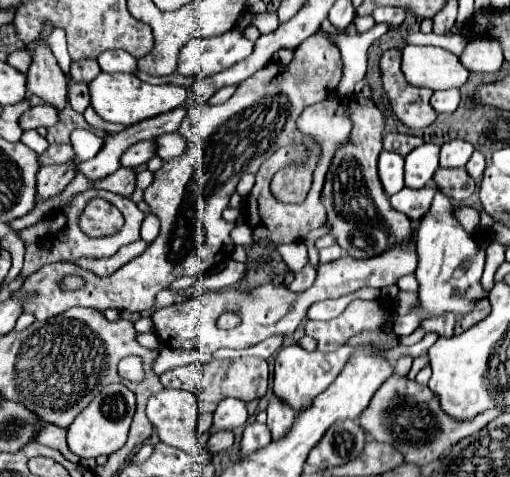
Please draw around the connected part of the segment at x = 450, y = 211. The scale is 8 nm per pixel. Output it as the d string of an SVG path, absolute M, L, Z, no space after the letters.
M436 190L432 208L418 224L416 254L418 254L418 266L416 266L414 276L418 280L418 306L414 306L406 316L400 316L396 320L394 324L396 342L412 334L428 318L436 318L446 312L452 312L458 318L462 318L468 312L472 312L476 302L488 296L488 292L480 284L486 252L476 244L476 240L456 220L452 200L444 196L444 192L440 190Z

